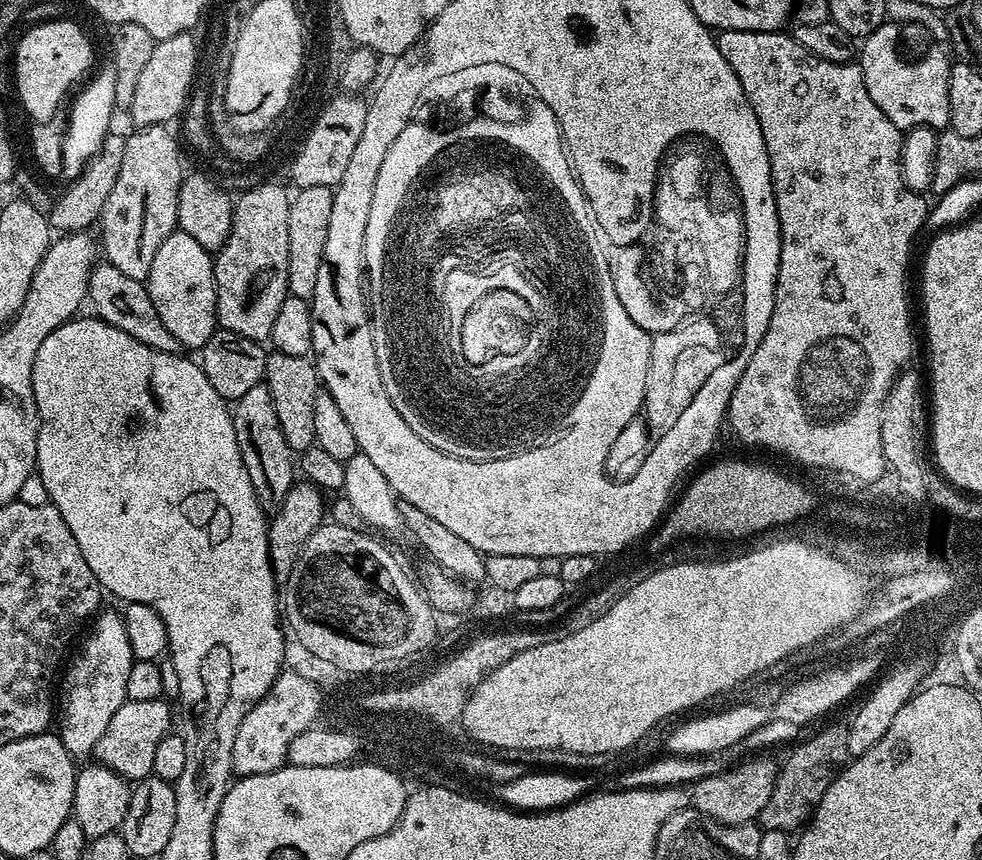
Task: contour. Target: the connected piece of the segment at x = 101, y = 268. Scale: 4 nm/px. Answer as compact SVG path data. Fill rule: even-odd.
M107 262L93 264L92 273L88 279L87 303L90 308L92 304L91 311L99 319L105 320L110 326L118 326L118 330L130 334L130 338L138 338L142 346L150 346L159 352L179 353L181 351L178 338L174 338L174 334L166 330L162 318L158 318L158 310L154 310L154 302L150 302L147 283L122 274L118 266Z

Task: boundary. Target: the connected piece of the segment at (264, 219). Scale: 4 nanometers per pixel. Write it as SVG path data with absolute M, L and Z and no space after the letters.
M263 182L241 191L232 206L232 225L226 242L215 253L212 269L216 283L216 322L221 329L254 341L264 342L274 330L274 318L282 302L289 296L287 286L287 258L289 257L289 221L291 199L280 184Z

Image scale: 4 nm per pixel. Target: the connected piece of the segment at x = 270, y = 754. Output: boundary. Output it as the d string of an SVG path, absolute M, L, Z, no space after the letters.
M281 671L268 693L242 718L238 734L234 734L233 773L237 777L257 776L285 767L290 746L320 720L320 707L324 704L320 692L323 692L321 685L304 678L302 673Z

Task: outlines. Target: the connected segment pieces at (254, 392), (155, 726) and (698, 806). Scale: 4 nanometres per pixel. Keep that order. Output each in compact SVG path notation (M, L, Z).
M261 382L235 400L230 408L234 422L234 434L238 438L238 450L242 450L242 462L246 462L246 474L254 486L256 500L265 513L275 513L294 483L294 453L278 426L278 414L274 411L274 398L270 398L267 384Z
M164 698L150 702L125 700L122 706L118 706L118 714L110 718L110 726L106 726L106 732L98 738L95 759L129 782L145 780L152 775L154 754L162 738L169 735L171 728L168 727L172 724L172 712L166 701Z
M744 760L697 780L690 788L690 804L701 816L709 816L719 824L751 824L759 817L762 806L770 802L776 785L777 761Z

